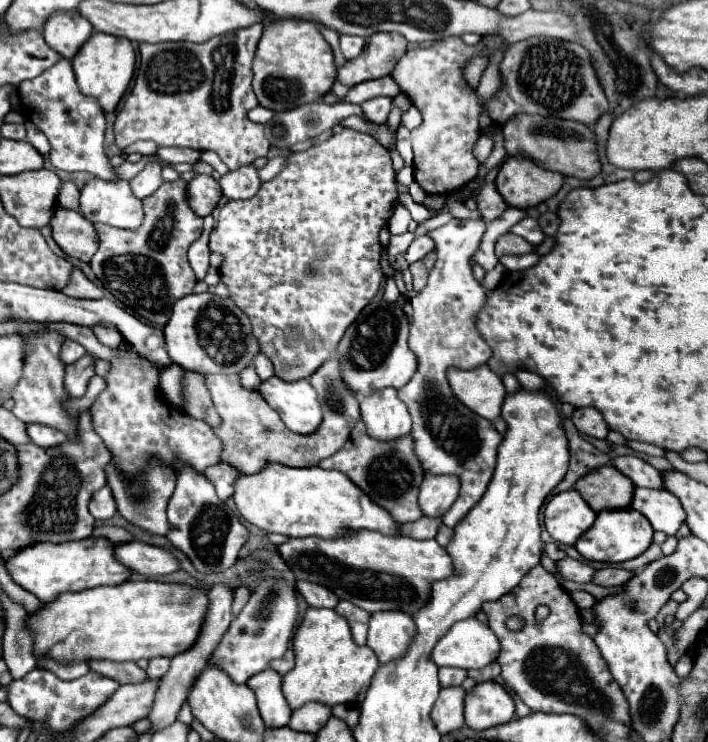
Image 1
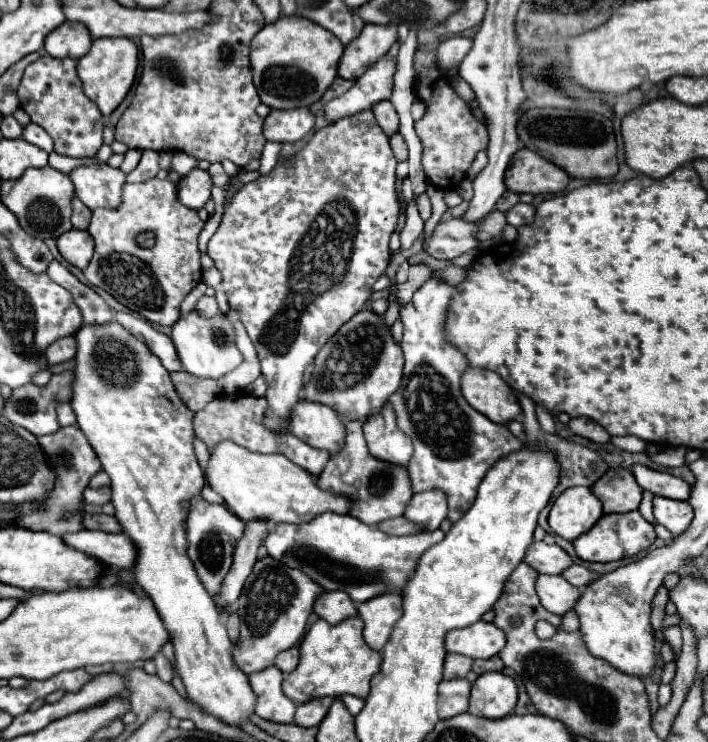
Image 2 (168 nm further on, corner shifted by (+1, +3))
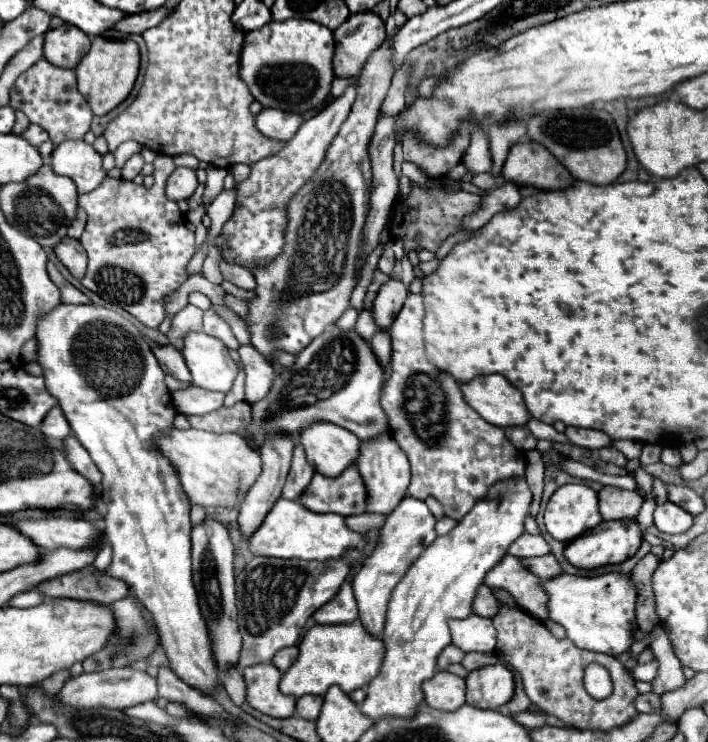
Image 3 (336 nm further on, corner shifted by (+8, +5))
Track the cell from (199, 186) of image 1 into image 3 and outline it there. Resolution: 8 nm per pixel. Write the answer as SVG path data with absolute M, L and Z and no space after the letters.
M176 168L166 182L166 196L174 202L188 200L196 190L196 172L192 168Z

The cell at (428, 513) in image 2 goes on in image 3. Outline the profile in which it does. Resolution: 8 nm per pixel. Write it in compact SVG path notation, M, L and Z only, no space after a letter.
M406 496L398 504L398 508L386 516L386 522L380 530L380 546L372 552L372 556L364 562L364 568L360 568L352 580L352 588L356 592L360 610L360 622L370 634L382 634L392 590L404 578L408 568L418 560L418 556L436 540L434 524L436 518L428 510L426 502L420 502L410 496Z

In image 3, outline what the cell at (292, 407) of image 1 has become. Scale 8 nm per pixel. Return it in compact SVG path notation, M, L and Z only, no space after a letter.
M312 424L298 436L312 468L328 478L340 476L348 466L358 462L360 440L336 424Z

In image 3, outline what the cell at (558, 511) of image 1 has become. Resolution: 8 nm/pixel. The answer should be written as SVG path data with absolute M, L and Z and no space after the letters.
M586 484L560 486L548 500L546 530L560 542L570 542L602 522L598 512L598 492Z

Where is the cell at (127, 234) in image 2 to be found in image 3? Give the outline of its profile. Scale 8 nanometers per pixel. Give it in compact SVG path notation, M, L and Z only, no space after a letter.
M158 154L152 188L106 176L98 188L78 198L78 204L88 214L88 224L80 238L88 252L88 272L82 286L96 292L102 300L124 308L148 328L158 328L164 320L162 298L186 280L186 264L196 252L194 232L186 228L178 204L168 200L164 192L166 178L174 168L172 156Z

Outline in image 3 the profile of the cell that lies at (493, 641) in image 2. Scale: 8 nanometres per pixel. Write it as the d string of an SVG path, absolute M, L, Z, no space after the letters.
M470 614L464 620L452 620L450 632L452 644L464 652L494 652L496 648L496 630L490 618Z

